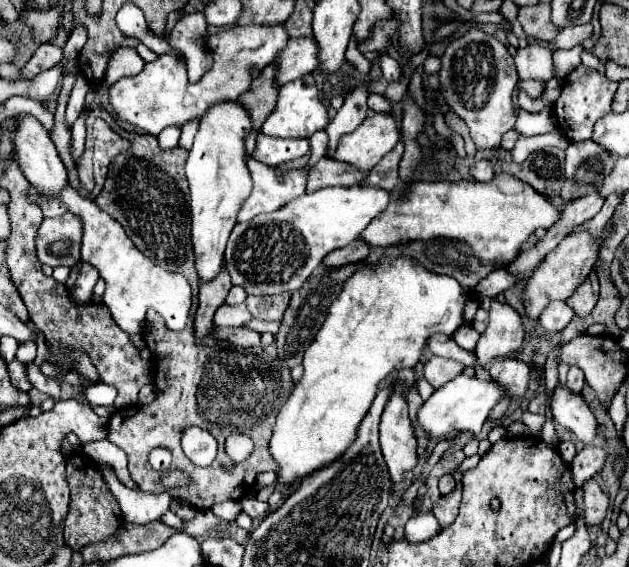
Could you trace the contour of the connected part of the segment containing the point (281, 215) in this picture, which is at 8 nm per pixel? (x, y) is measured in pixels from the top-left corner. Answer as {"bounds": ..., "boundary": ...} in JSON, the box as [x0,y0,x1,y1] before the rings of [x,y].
{"bounds":[224,185,390,295],"boundary":[[[364,185],[326,187],[302,195],[274,213],[238,223],[228,239],[224,259],[232,283],[242,285],[248,295],[274,295],[300,289],[322,263],[324,255],[356,241],[366,225],[386,211],[386,205],[390,205],[390,191],[386,189]]]}

